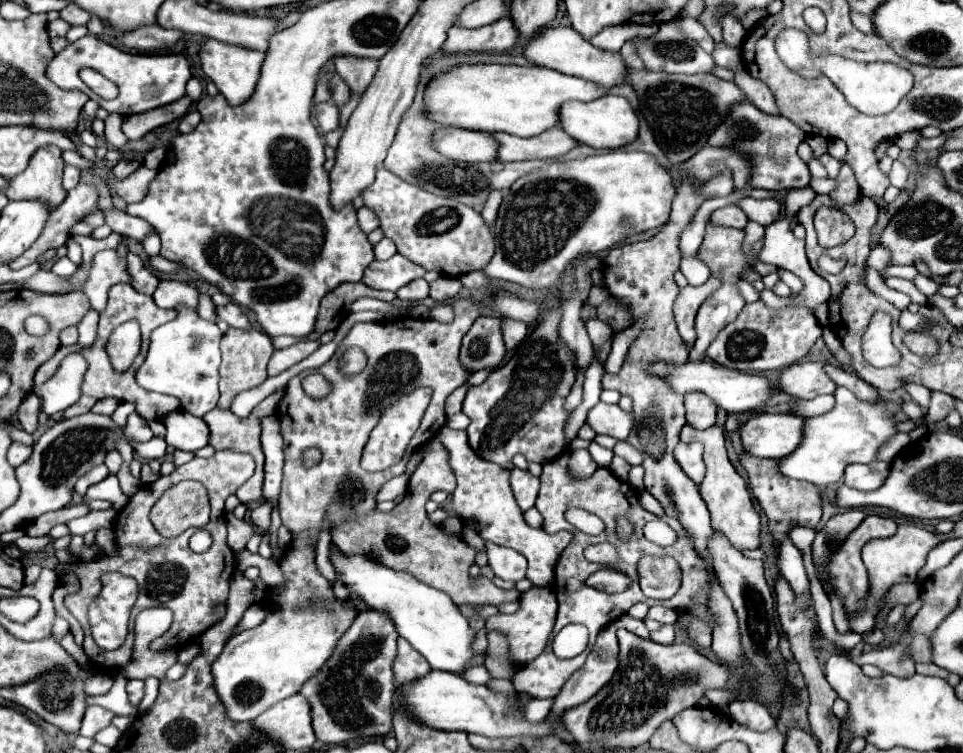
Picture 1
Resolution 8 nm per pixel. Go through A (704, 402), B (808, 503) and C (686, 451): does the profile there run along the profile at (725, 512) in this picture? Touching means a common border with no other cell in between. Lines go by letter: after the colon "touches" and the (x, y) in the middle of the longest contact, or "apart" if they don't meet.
A: touches (697, 428)
B: touches (751, 492)
C: touches (702, 455)

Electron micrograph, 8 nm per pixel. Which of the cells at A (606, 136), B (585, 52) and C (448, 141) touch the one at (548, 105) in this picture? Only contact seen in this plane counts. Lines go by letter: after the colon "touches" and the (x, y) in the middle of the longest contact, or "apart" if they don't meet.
A: touches (577, 100)
B: touches (572, 75)
C: touches (469, 129)

